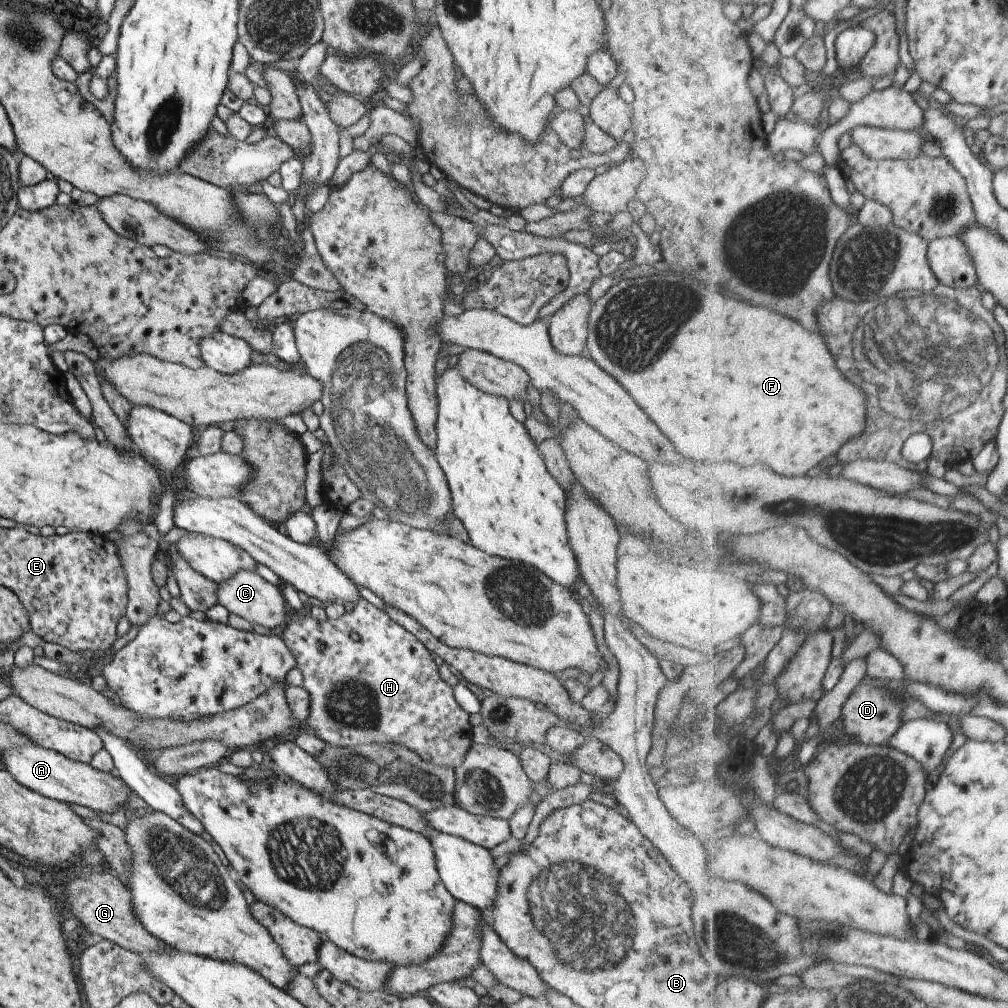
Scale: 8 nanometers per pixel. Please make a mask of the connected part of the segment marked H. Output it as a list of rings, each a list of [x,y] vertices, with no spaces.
[[[361,598],[353,604],[350,612],[344,612],[336,619],[325,618],[319,622],[319,620],[311,618],[307,612],[291,612],[282,630],[281,640],[283,640],[285,648],[291,652],[291,656],[294,657],[295,668],[302,675],[301,688],[309,696],[309,712],[305,718],[306,730],[313,733],[319,740],[323,740],[323,743],[341,747],[356,746],[357,744],[405,744],[405,748],[415,752],[418,758],[431,762],[435,766],[449,766],[453,769],[455,766],[459,766],[459,762],[463,762],[463,756],[471,744],[471,727],[468,722],[468,715],[455,703],[452,688],[438,676],[437,666],[423,644],[420,644],[415,636],[411,636],[401,626],[395,624],[393,620],[389,620],[384,612]]]

